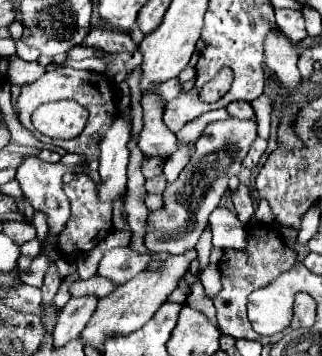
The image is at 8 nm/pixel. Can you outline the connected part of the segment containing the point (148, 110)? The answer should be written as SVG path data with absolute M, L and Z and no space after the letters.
M155 95L143 97L143 119L145 127L141 131L139 139L139 149L143 155L165 155L165 153L175 153L177 151L177 141L173 133L165 127L163 123L163 101Z

